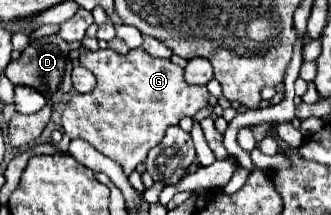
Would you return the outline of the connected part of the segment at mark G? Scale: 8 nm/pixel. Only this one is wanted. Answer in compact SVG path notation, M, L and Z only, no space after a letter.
M83 47L79 63L83 67L87 67L97 77L97 85L93 91L83 93L83 95L73 95L67 101L65 111L61 115L61 125L71 139L85 139L99 153L117 161L123 167L125 175L131 175L135 171L135 167L147 159L149 149L155 147L157 143L161 143L167 127L177 125L183 117L193 117L199 109L203 109L207 105L207 95L209 95L207 87L193 87L193 85L185 83L183 69L179 65L171 63L169 59L151 57L141 47L129 51L127 55L119 55L111 49L87 51Z

